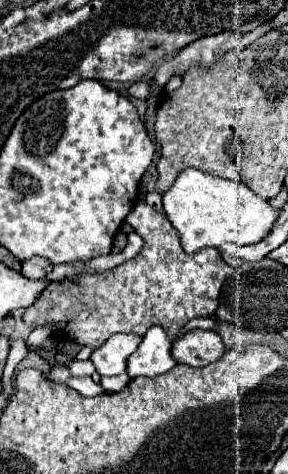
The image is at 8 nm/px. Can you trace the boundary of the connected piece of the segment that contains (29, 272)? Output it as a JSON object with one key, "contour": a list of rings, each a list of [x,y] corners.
{"contour":[[[32,258],[32,260],[24,260],[22,262],[22,270],[20,274],[24,274],[26,278],[44,278],[48,272],[50,272],[50,262],[46,262],[44,258]]]}

